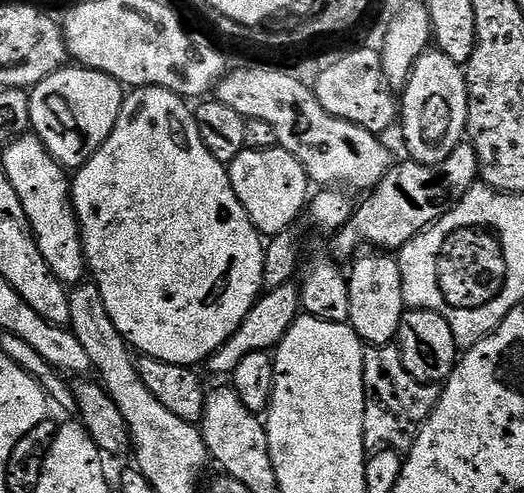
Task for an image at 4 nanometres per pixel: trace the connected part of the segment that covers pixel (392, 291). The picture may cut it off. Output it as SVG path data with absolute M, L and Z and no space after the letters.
M362 254L353 261L354 269L349 269L348 279L350 285L348 286L348 299L350 315L350 327L356 330L358 337L367 345L373 346L375 344L392 344L395 343L398 335L398 327L402 321L402 316L406 313L407 306L404 302L404 286L400 278L400 266L397 259L390 254L370 254L374 256L366 256Z

